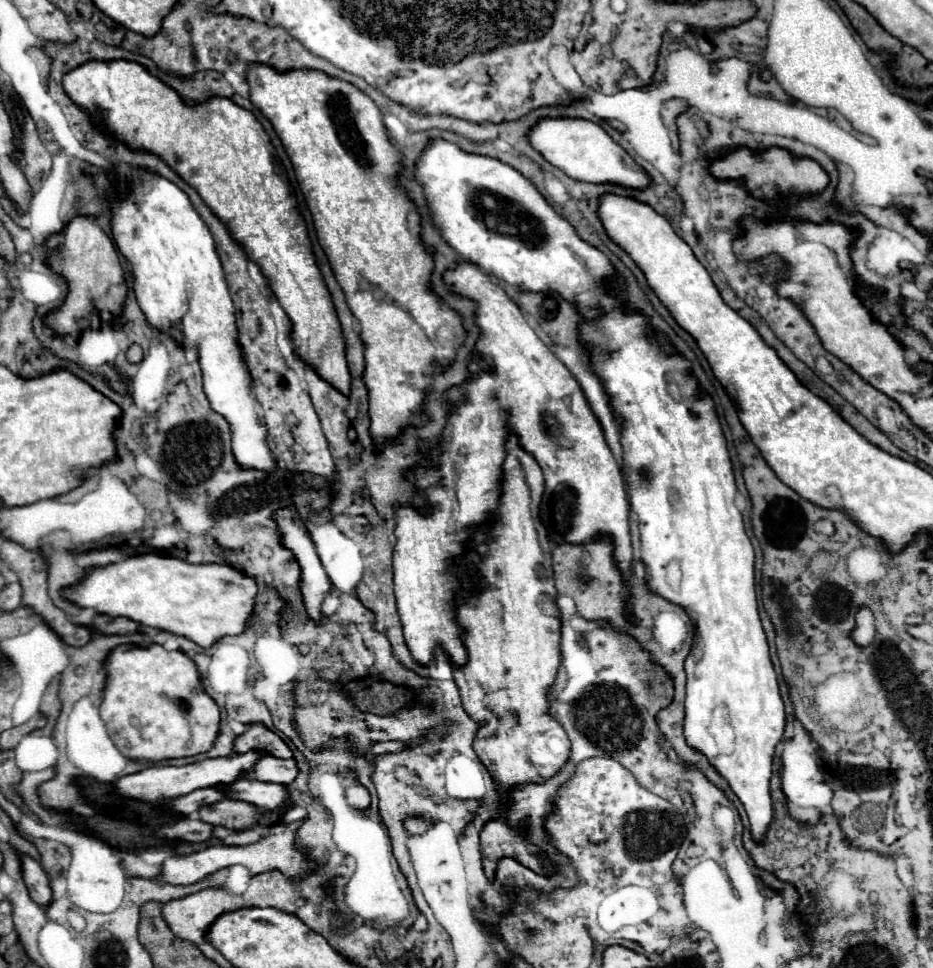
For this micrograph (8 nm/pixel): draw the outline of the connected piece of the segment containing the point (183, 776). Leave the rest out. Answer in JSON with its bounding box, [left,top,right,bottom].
[115,752,265,800]

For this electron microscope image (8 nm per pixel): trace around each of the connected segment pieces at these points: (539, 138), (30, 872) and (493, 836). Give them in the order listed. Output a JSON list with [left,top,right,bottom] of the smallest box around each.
[[529,118,649,188],[21,856,53,908],[481,822,517,878]]

